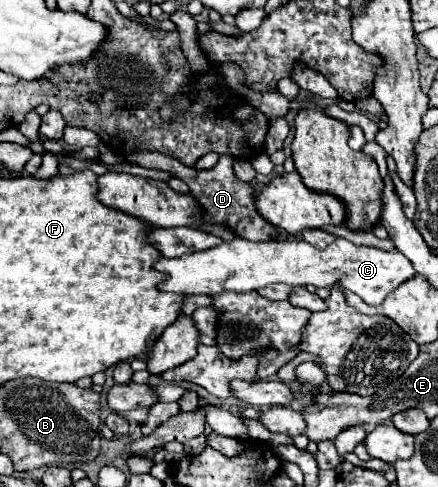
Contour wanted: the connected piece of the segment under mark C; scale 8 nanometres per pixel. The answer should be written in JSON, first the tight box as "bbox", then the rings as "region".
{"bbox":[153,239,415,307],"region":[[[233,239],[233,241],[223,241],[219,247],[207,249],[207,251],[197,251],[197,253],[187,253],[175,259],[161,257],[153,269],[161,271],[167,275],[163,283],[157,285],[159,291],[167,293],[181,293],[181,295],[217,295],[219,291],[237,291],[237,293],[247,293],[255,291],[259,287],[271,285],[271,283],[287,283],[287,285],[315,285],[315,287],[333,287],[341,285],[355,295],[359,295],[367,305],[377,307],[383,303],[383,299],[405,279],[411,279],[415,275],[411,261],[399,253],[399,251],[383,251],[375,247],[357,247],[345,239],[335,239],[327,249],[317,249],[311,247],[305,241],[289,241],[289,239],[273,239],[265,243],[253,243],[245,239]]]}

